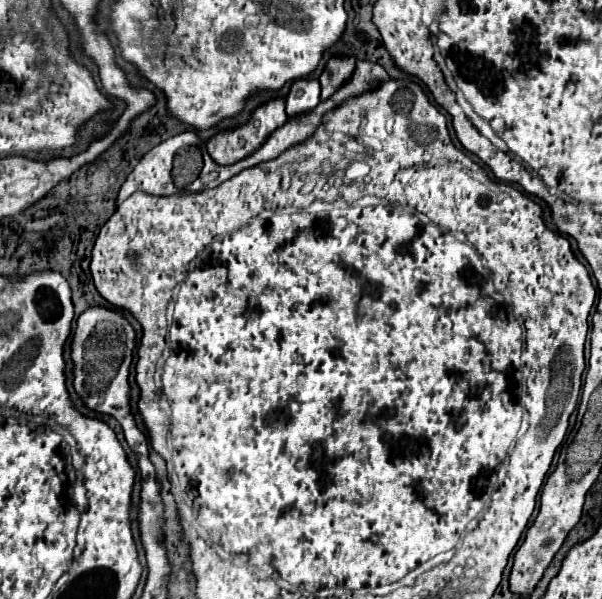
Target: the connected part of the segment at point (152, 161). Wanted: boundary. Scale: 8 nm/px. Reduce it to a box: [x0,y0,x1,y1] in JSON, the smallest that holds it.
[117,131,201,205]

